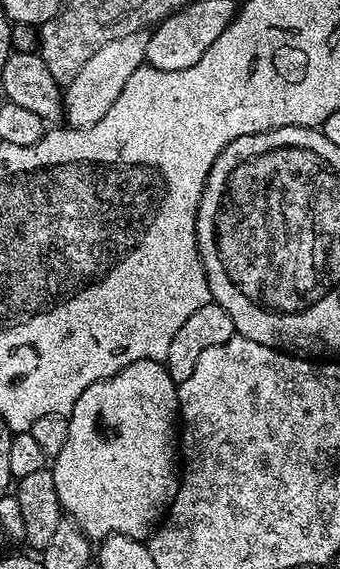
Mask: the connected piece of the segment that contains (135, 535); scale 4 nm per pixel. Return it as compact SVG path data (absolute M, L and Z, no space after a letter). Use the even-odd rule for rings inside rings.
M142 359L133 361L125 369L121 369L113 377L98 379L81 397L77 397L77 405L73 405L69 416L69 441L65 441L61 453L53 457L53 482L57 484L57 497L61 501L66 518L71 519L92 541L102 541L111 535L124 535L130 539L146 540L155 528L163 522L163 516L171 510L171 503L179 488L179 475L177 474L177 424L179 423L179 389L169 377L166 366L157 359Z

